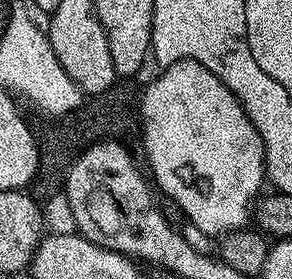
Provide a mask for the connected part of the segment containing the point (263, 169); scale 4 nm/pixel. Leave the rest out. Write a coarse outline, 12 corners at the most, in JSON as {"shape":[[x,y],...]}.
{"shape":[[199,60],[143,92],[154,183],[199,232],[248,227],[269,165]]}

